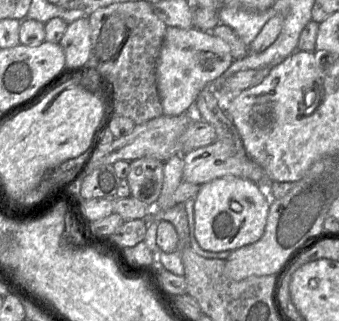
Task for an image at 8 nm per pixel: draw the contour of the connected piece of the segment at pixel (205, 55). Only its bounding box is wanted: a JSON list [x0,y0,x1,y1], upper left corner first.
[156,27,233,116]

